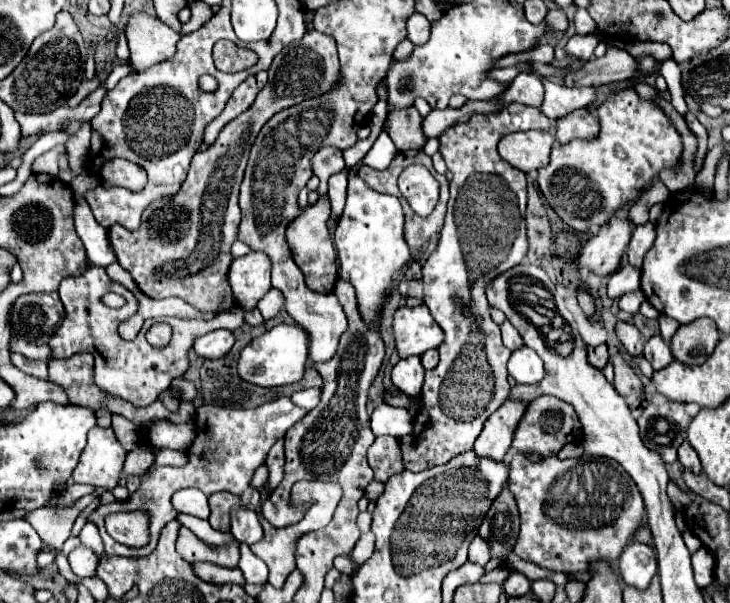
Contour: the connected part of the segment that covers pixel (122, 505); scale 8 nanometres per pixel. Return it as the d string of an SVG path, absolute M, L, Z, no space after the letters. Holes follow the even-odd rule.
M277 398L267 404L261 404L251 410L237 410L237 408L221 408L221 406L211 406L203 404L197 408L197 418L195 418L195 440L187 450L187 464L183 468L173 468L173 466L151 466L143 476L141 476L141 486L137 492L131 496L129 502L114 501L109 504L99 506L87 516L87 522L93 522L99 528L99 534L105 544L105 554L107 556L129 556L129 558L139 558L147 556L155 550L161 528L171 522L179 512L171 504L171 496L181 490L181 488L199 488L205 496L211 496L215 492L231 492L241 496L249 488L249 480L255 472L257 466L265 462L265 456L273 442L277 438L283 438L287 430L299 422L307 410L295 406L291 398ZM137 508L145 508L151 514L151 540L145 548L129 548L119 542L115 542L107 532L105 532L105 516L114 512L131 512Z

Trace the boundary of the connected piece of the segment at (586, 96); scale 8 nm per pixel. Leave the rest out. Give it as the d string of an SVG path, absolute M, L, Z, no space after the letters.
M530 72L533 76L537 76L544 85L543 104L541 104L541 112L545 112L547 118L557 120L563 118L565 114L577 110L577 108L589 108L595 102L595 88L587 86L587 88L567 88L549 82L546 77Z

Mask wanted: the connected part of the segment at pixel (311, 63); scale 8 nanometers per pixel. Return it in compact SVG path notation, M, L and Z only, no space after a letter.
M317 30L305 32L303 40L289 44L287 48L283 48L283 52L279 52L279 56L275 56L275 60L269 68L269 80L267 80L265 88L259 90L251 108L245 110L241 116L233 118L219 132L213 146L209 146L207 150L197 152L193 156L189 174L187 174L185 182L181 184L179 192L169 198L169 204L147 208L147 212L143 212L141 226L133 232L125 230L119 224L109 228L109 242L115 250L117 262L127 272L131 272L131 278L135 280L135 284L141 288L141 292L145 296L151 296L153 300L177 296L177 298L183 298L185 302L189 302L191 306L195 306L197 310L203 310L203 312L211 310L215 314L237 306L231 286L227 282L227 272L229 272L229 266L233 260L231 244L237 240L237 228L241 222L241 210L237 206L237 196L239 196L239 184L243 180L251 144L255 142L261 126L273 114L277 114L279 110L285 110L289 106L295 106L301 100L315 98L315 96L321 96L323 92L329 92L337 84L337 80L339 80L339 60L337 60L335 40L329 34L321 34Z

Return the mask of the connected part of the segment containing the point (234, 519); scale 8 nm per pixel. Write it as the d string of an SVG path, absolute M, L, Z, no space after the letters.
M237 506L231 510L231 534L237 538L237 542L255 544L263 538L263 526L259 524L259 518L255 510L249 510L245 506Z

